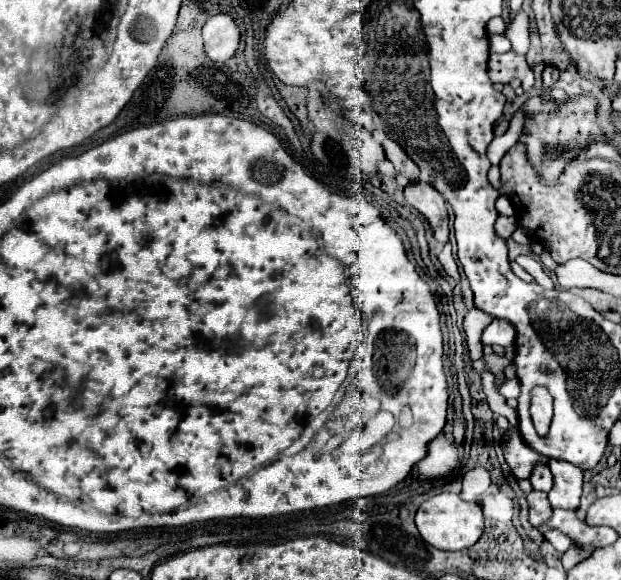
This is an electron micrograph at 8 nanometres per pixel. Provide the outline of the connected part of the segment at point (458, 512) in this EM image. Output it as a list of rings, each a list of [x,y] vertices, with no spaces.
[[[443,492],[425,500],[419,506],[415,524],[423,540],[429,542],[431,546],[439,550],[465,550],[471,548],[483,534],[483,512],[477,502],[467,502],[453,492]]]

